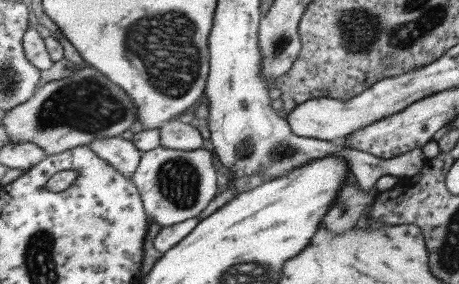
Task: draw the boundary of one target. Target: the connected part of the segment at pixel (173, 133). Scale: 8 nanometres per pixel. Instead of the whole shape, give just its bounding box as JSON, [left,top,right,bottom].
[161,119,203,151]

